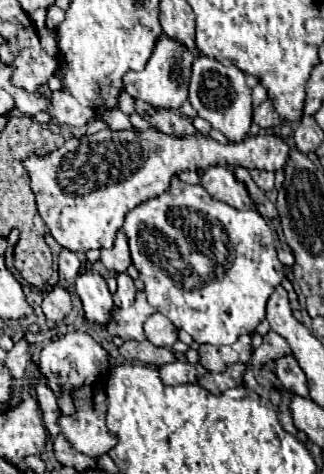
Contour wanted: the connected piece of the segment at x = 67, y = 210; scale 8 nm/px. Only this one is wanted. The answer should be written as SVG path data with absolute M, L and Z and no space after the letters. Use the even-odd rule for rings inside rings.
M158 129L112 131L72 137L48 157L26 159L38 213L60 247L70 251L108 249L122 227L126 213L142 201L162 195L170 179L184 171L206 171L212 165L278 171L288 161L288 143L276 135L248 135L240 143L218 143L210 135L192 133L186 137L164 135Z

